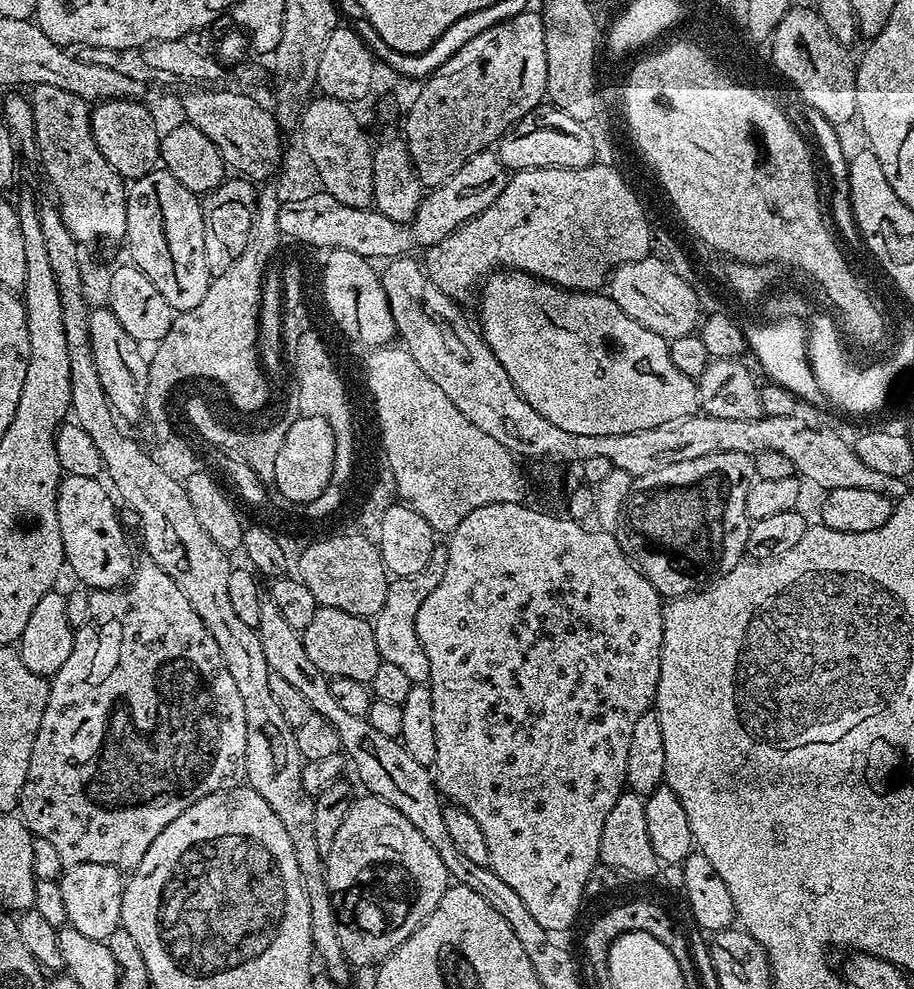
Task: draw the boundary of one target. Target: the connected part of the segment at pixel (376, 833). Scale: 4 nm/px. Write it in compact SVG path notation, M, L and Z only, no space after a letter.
M364 794L361 797L361 800L352 800L348 804L342 826L326 857L326 867L328 890L336 905L338 939L345 958L356 968L368 968L371 964L383 964L387 956L394 954L394 950L418 930L420 923L435 910L438 902L442 902L442 894L446 894L450 887L450 877L434 846L430 846L430 842L426 842L426 838L422 838L410 821L394 810L394 806L376 796Z

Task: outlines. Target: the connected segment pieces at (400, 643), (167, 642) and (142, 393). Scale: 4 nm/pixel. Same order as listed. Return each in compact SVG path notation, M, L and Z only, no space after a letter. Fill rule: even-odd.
M438 546L434 554L430 554L430 562L426 562L426 567L418 570L418 574L389 579L386 602L382 602L382 610L378 610L378 614L371 621L374 642L378 642L378 654L381 661L401 668L410 678L412 685L428 684L430 678L430 658L426 658L426 650L422 650L416 623L418 622L418 609L422 607L422 602L426 602L426 597L432 593L434 586L442 582L447 557L447 547Z
M147 567L131 577L132 588L121 586L109 591L96 590L89 595L88 621L75 629L72 653L51 677L42 726L38 726L38 734L32 743L30 770L20 795L18 816L33 837L46 838L46 842L58 850L58 858L62 858L66 866L98 862L102 866L133 870L138 862L142 862L158 834L162 834L178 814L210 794L239 788L246 780L246 710L242 706L242 694L238 694L234 678L230 678L230 670L226 670L226 662L222 662L222 650L218 650L218 642L214 642L214 634L206 630L202 618L194 614L190 598L178 590L176 583L162 569Z
M104 306L93 307L89 311L88 341L94 366L98 370L98 382L102 382L113 413L120 418L125 416L128 420L141 419L150 379L150 360L144 357L145 349L137 340L130 338L130 334L126 334L122 322L118 322L118 318L114 318L114 314Z

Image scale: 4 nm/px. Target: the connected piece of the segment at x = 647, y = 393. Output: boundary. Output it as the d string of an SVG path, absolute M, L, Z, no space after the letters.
M496 276L484 288L484 301L480 304L480 324L484 340L490 346L494 358L502 362L510 382L522 394L542 418L548 422L554 422L561 430L570 430L570 434L630 434L634 430L646 430L654 426L662 426L671 420L680 420L684 416L693 415L698 408L698 384L670 359L670 350L668 349L669 341L664 340L654 330L634 322L630 314L623 312L621 308L612 300L611 295L601 294L596 290L565 290L551 282L545 282L539 278L522 278L526 280L503 280L502 277Z

